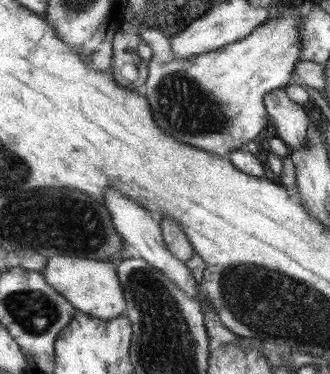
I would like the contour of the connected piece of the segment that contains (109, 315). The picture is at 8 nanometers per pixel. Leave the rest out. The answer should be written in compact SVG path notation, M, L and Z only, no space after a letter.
M78 257L47 258L47 265L41 271L54 289L62 294L79 312L100 320L114 320L126 313L126 292L119 280L118 271L111 261L90 260Z

